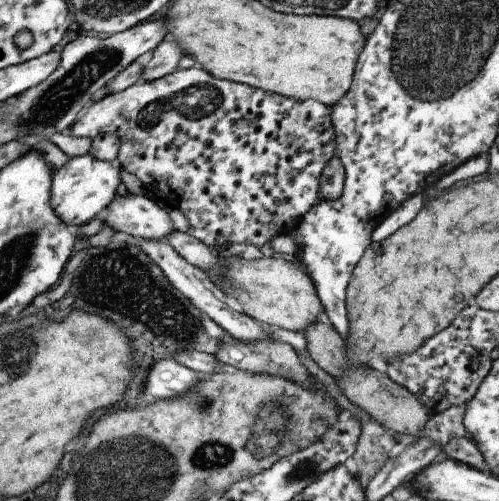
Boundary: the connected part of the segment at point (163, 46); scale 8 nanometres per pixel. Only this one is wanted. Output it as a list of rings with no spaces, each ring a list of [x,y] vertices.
[[[172,38],[164,39],[153,51],[153,56],[142,70],[142,81],[154,81],[176,72],[179,61],[186,56],[182,46]]]

